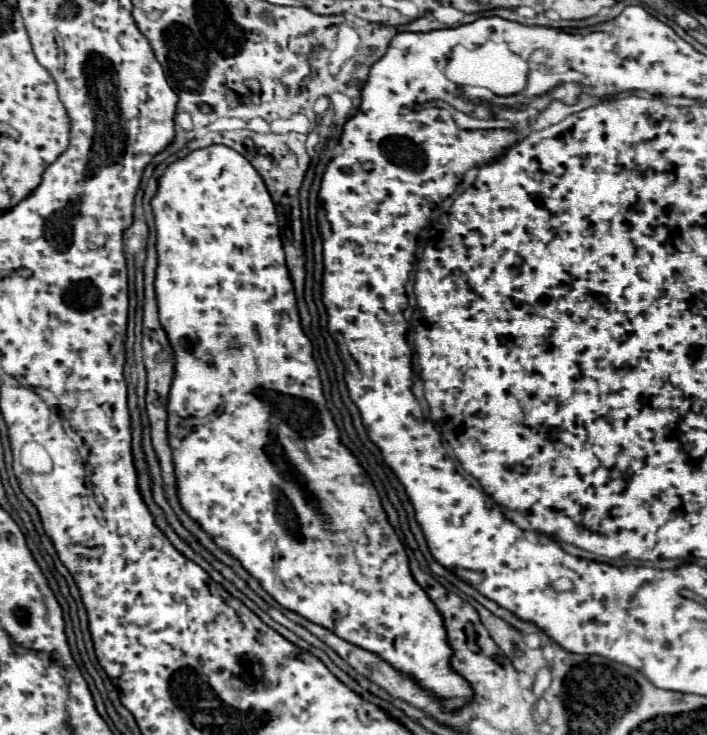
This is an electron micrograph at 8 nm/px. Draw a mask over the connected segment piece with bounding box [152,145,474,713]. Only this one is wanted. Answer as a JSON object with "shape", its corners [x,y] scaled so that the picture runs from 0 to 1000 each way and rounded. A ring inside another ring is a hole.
{"shape":[[[294,197],[294,200],[266,208],[263,214],[235,227],[232,238],[223,246],[223,260],[215,268],[215,290],[218,290],[218,303],[221,303],[221,344],[223,344],[223,363],[221,363],[221,382],[218,382],[223,426],[226,426],[226,439],[246,478],[246,510],[243,510],[246,516],[240,524],[235,559],[238,559],[238,603],[243,608],[243,624],[246,624],[246,641],[249,641],[249,668],[252,668],[249,673],[252,673],[257,693],[277,712],[283,712],[286,722],[291,722],[314,750],[337,761],[342,771],[371,796],[371,801],[379,810],[385,810],[402,829],[416,831],[427,837],[430,842],[467,856],[472,864],[489,869],[492,875],[504,880],[532,888],[537,897],[552,902],[571,921],[586,924],[594,935],[608,940],[620,951],[625,967],[631,970],[651,967],[656,959],[662,959],[670,951],[670,937],[636,905],[636,894],[642,891],[642,886],[634,875],[628,842],[622,831],[617,829],[617,823],[603,810],[603,804],[586,790],[577,774],[577,758],[574,758],[571,741],[566,739],[563,728],[549,712],[549,703],[540,693],[537,676],[526,654],[521,652],[521,646],[515,644],[504,622],[481,603],[478,581],[470,573],[470,565],[464,562],[461,546],[455,537],[455,521],[453,521],[450,502],[441,486],[441,467],[424,445],[416,390],[410,382],[410,371],[407,371],[402,339],[399,339],[399,325],[396,325],[390,279],[371,241],[362,235],[354,219],[337,205],[320,197]],[[368,540],[402,540],[396,559],[390,559],[388,565],[385,551],[379,551]]]}

